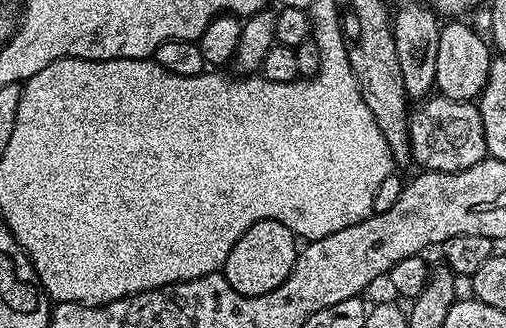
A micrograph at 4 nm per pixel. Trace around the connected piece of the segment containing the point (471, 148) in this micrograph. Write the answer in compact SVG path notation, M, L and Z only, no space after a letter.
M433 95L410 112L408 129L412 160L428 172L456 173L468 170L488 156L484 123L474 102Z

